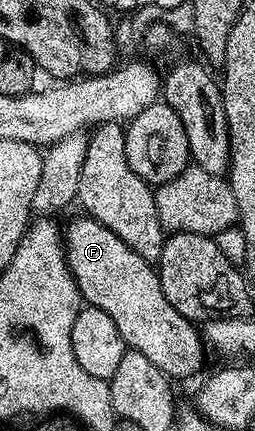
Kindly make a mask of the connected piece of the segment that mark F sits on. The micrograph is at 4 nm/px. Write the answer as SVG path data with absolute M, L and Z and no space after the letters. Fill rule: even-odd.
M79 215L63 230L64 258L72 272L81 298L106 311L118 327L127 348L138 351L170 379L192 377L204 365L206 342L201 330L184 318L166 299L153 262L142 259L138 251L126 247L114 231L102 227L93 217Z

